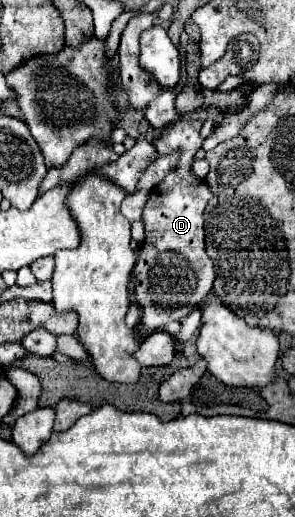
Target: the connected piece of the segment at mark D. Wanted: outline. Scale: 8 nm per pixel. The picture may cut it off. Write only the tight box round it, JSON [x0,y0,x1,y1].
[134,118,214,338]

